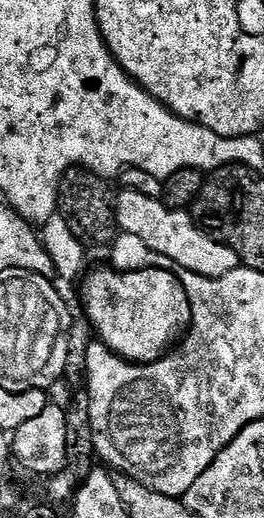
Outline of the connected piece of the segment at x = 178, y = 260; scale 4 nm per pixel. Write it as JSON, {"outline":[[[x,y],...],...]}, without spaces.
{"outline":[[[122,189],[117,192],[114,212],[118,218],[119,232],[140,237],[140,241],[144,241],[148,249],[164,253],[164,257],[170,258],[175,268],[183,267],[200,277],[219,279],[240,266],[236,249],[208,237],[208,233],[204,233],[194,224],[189,213],[166,206],[162,199],[144,197],[144,193]]]}

